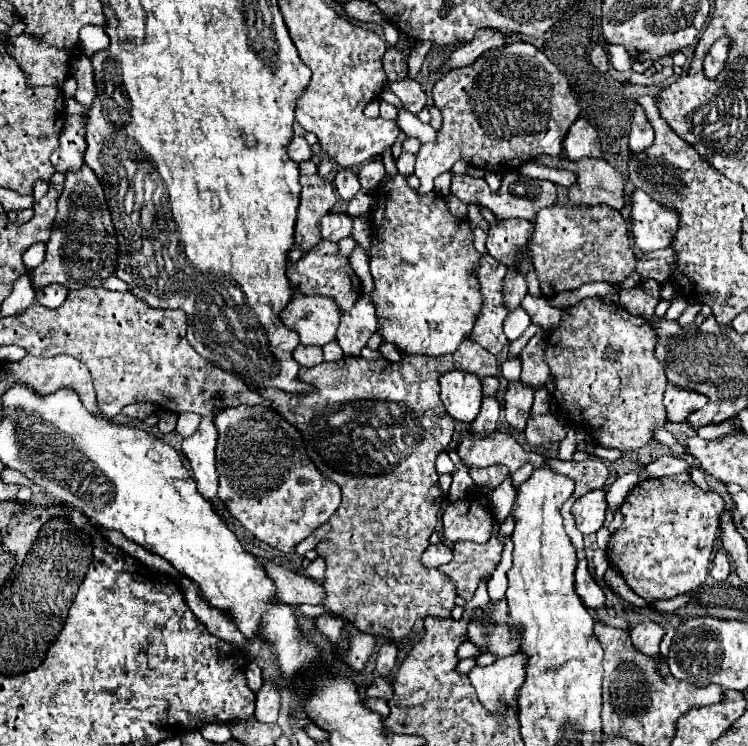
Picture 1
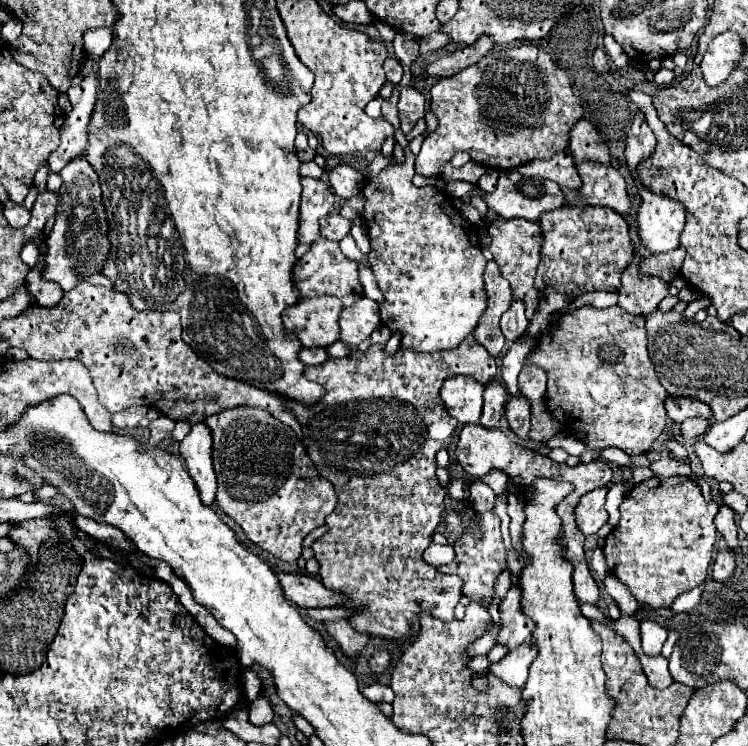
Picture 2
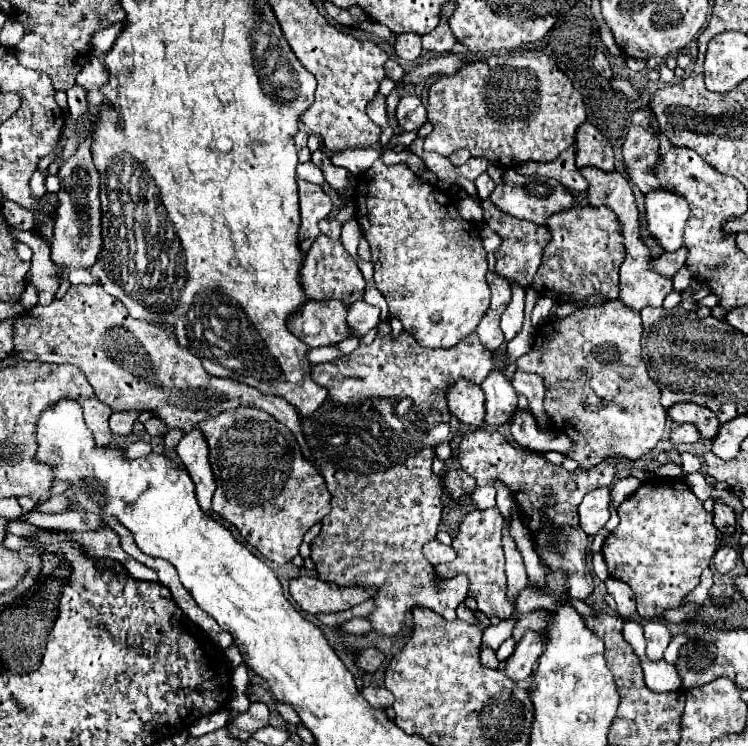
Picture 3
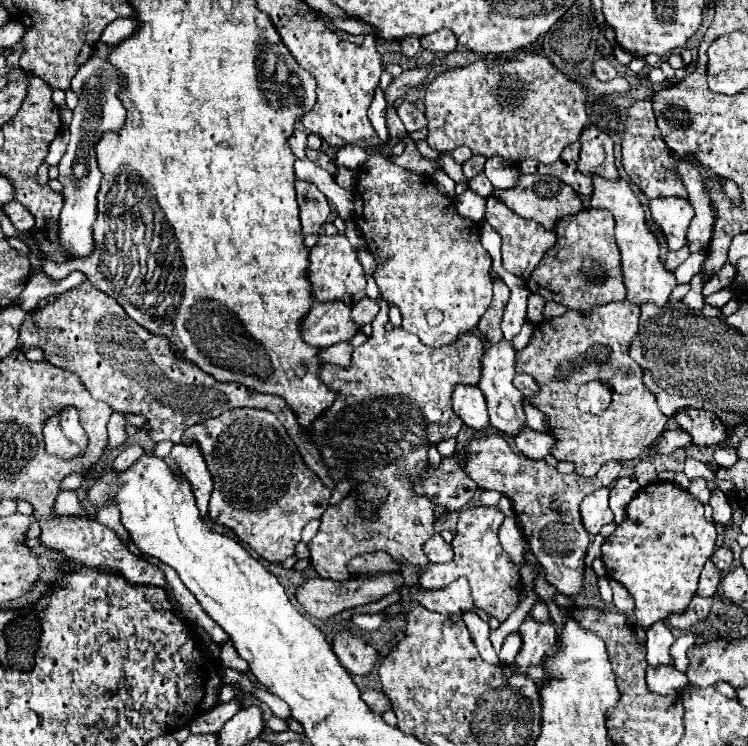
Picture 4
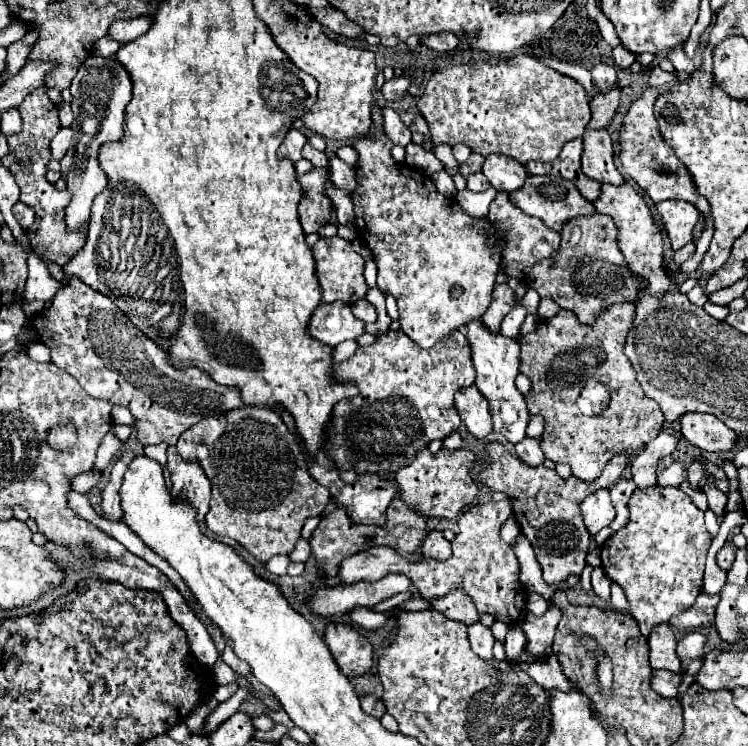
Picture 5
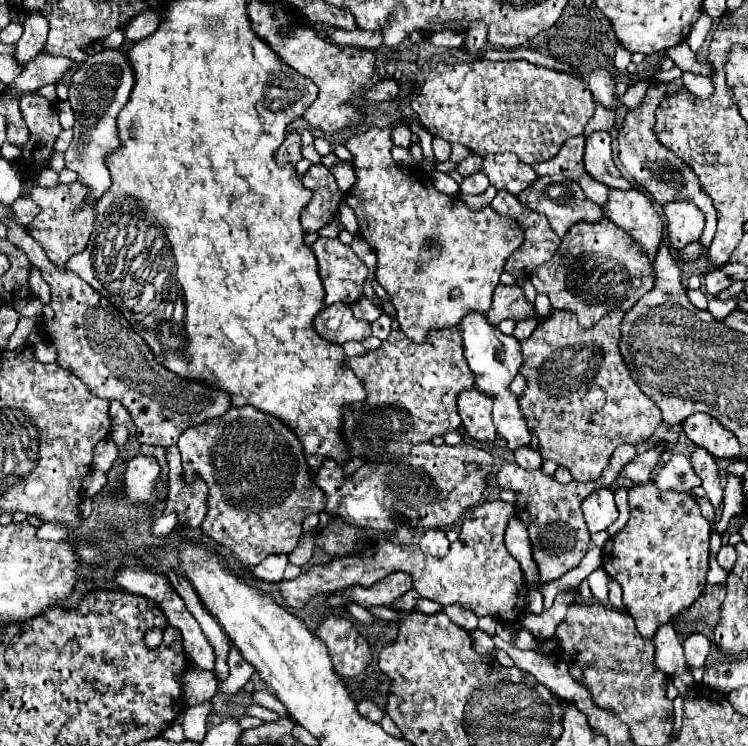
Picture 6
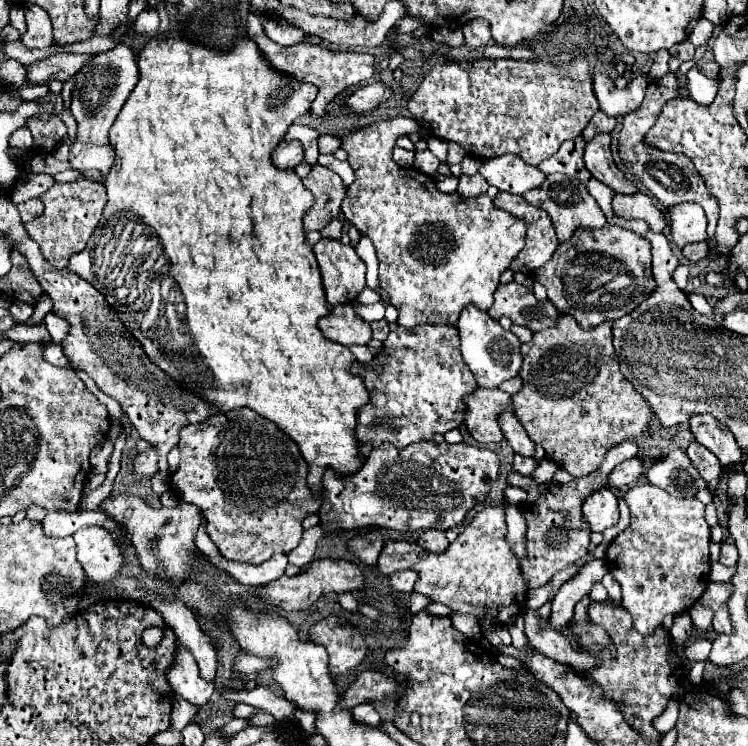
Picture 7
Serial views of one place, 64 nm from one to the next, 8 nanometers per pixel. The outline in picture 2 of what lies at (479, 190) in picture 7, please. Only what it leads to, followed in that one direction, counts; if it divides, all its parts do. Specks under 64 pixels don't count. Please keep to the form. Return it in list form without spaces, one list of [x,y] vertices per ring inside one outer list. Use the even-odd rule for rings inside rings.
[[[486,170],[486,174],[478,180],[480,188],[486,190],[486,192],[494,192],[496,190],[496,182],[498,182],[498,172],[494,172],[494,170]]]

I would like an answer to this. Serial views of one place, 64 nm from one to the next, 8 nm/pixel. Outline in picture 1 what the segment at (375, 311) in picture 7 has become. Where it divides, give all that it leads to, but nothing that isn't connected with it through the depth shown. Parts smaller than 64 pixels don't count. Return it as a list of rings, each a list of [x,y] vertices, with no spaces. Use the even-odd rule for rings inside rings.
[[[362,294],[354,308],[342,314],[336,342],[340,344],[346,356],[360,356],[360,350],[366,346],[374,332],[376,332],[374,304],[368,294]]]

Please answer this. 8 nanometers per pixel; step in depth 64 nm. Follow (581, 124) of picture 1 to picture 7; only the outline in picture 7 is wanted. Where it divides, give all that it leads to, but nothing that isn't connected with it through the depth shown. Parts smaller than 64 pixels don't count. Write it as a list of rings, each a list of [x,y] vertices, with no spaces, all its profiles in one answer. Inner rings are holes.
[[[596,134],[586,144],[584,164],[586,164],[588,172],[596,180],[604,182],[614,192],[620,192],[620,194],[634,194],[634,192],[638,192],[638,188],[630,180],[626,180],[626,176],[616,168],[614,160],[612,160],[610,134]]]

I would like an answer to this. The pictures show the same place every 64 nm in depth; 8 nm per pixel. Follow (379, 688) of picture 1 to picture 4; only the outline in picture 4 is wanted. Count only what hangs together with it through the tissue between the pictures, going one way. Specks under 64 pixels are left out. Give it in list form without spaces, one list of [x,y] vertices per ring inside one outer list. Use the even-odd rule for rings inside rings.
[[[372,688],[362,690],[362,700],[364,700],[372,710],[376,710],[376,712],[380,712],[380,714],[384,714],[386,710],[390,710],[390,706],[392,706],[384,692],[378,692],[378,690],[372,690]]]

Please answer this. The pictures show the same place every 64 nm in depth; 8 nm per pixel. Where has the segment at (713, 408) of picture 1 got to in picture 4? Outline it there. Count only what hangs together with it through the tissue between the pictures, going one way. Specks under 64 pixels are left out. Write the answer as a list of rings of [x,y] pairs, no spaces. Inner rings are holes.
[[[676,428],[676,430],[666,430],[664,434],[662,434],[662,440],[658,442],[658,452],[660,454],[670,454],[670,452],[674,452],[676,448],[684,448],[684,446],[692,446],[692,440],[690,440],[690,434],[684,430],[680,430],[680,428]]]

